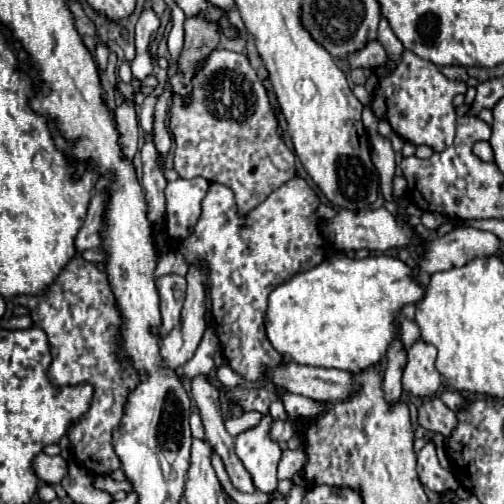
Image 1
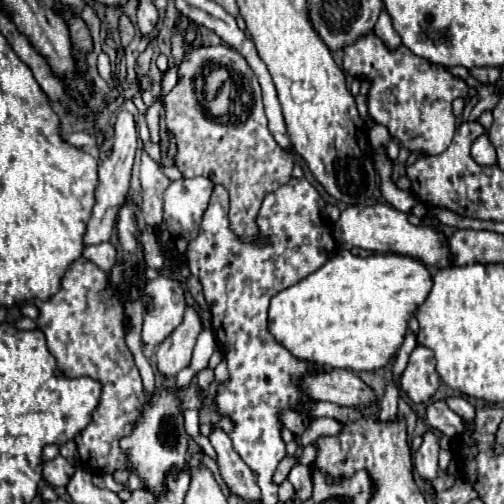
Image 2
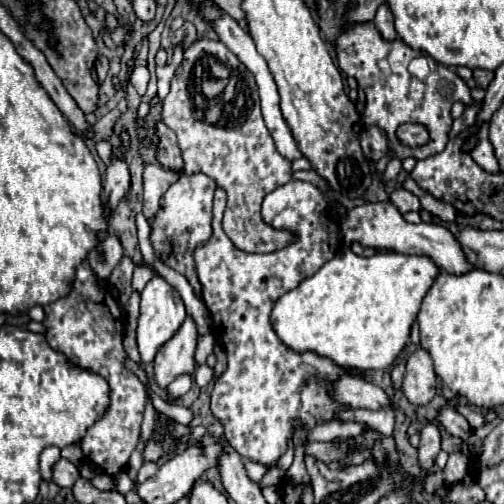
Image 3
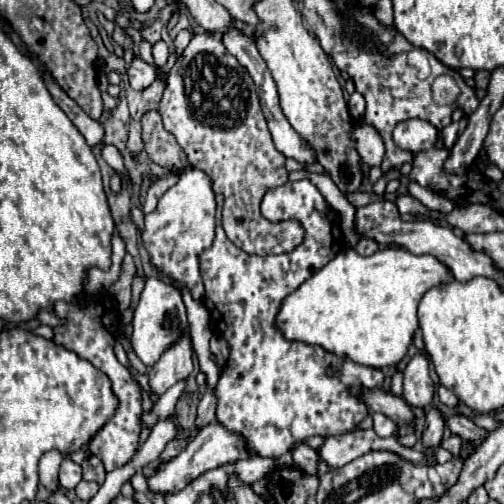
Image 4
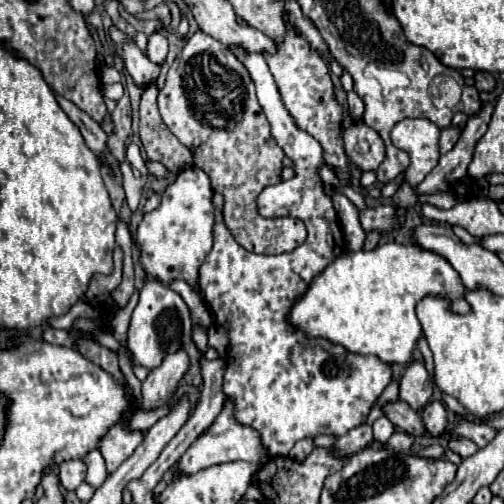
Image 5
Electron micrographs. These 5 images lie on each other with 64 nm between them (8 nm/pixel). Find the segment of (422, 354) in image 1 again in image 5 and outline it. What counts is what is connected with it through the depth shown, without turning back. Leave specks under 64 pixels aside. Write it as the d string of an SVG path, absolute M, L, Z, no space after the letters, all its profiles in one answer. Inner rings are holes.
M414 360L406 368L404 376L400 378L400 398L398 400L404 400L412 410L418 412L430 402L432 388L434 388L434 382L430 380L424 364Z

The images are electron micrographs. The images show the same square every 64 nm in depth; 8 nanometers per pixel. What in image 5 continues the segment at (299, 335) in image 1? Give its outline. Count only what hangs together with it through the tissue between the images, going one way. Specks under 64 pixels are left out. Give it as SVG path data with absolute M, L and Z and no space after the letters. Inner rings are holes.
M386 242L378 244L374 250L346 252L336 262L332 262L320 276L314 278L308 292L292 306L290 322L296 328L302 328L310 338L326 338L334 344L342 344L350 352L356 354L374 354L390 364L408 364L412 360L412 352L422 336L422 326L416 318L416 304L424 296L440 296L452 304L452 312L468 314L468 302L464 300L464 284L458 272L444 260L444 256L420 248L418 244L398 244Z

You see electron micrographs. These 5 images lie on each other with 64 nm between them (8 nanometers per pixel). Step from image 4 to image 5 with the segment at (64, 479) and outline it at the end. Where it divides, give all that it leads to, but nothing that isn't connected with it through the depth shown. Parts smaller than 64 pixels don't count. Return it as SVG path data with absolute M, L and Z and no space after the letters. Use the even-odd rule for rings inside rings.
M68 460L60 466L58 476L60 476L60 484L66 490L76 490L86 478L86 464L82 460Z

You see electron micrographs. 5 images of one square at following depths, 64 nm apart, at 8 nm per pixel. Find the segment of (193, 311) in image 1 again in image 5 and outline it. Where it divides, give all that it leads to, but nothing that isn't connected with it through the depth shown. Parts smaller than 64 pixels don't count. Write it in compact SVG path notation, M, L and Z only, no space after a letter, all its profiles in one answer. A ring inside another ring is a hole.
M184 350L168 354L162 366L150 370L146 382L142 384L142 410L152 410L164 404L164 400L172 400L180 378L188 372L188 356Z

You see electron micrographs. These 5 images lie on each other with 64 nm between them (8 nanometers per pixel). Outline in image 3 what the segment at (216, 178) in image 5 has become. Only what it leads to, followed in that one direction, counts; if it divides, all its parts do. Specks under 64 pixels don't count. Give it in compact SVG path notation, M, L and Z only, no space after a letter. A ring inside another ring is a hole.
M198 38L194 44L190 44L184 50L184 60L176 68L172 86L168 96L162 102L162 122L174 130L182 156L184 156L184 172L194 174L202 172L210 176L218 188L222 188L228 196L228 204L224 210L224 232L228 238L244 252L276 252L280 248L286 248L288 244L296 242L296 234L288 230L276 230L268 224L262 222L260 216L260 204L264 196L278 186L286 184L292 180L292 168L290 160L284 158L276 146L274 140L264 124L262 112L260 112L260 98L258 98L258 88L254 76L248 72L244 64L220 42L220 40L210 40L210 38ZM218 100L220 102L220 118L216 122L208 122L206 114L210 108L210 102Z

